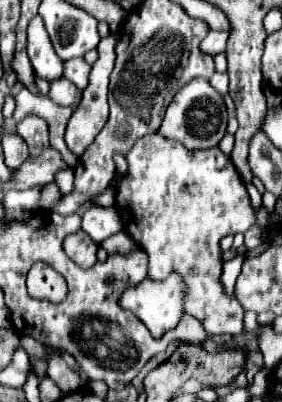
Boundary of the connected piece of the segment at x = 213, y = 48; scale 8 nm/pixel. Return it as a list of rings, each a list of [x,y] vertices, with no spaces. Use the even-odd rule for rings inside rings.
[[[210,30],[208,36],[202,40],[202,50],[206,54],[220,54],[226,52],[226,40],[228,40],[228,32],[226,30]]]

